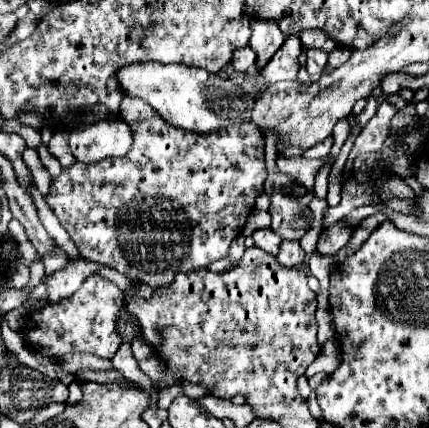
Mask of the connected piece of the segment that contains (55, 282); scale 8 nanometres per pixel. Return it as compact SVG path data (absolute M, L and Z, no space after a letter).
M70 261L64 269L42 277L42 283L48 289L48 299L58 301L58 299L70 297L80 287L80 283L86 281L86 277L92 273L102 275L102 277L118 283L118 287L122 291L126 291L126 287L130 287L130 279L114 269L106 269L106 267L90 263L90 261Z

